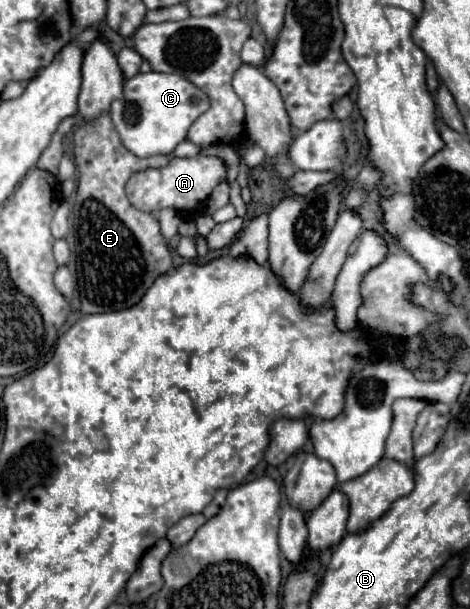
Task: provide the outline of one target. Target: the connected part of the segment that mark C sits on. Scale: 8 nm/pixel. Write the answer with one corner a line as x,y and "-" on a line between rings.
147,71
147,73
137,73
135,77
129,77
123,85
123,97
115,99
111,103
111,121
115,125
115,129
121,135
123,145
137,157
151,157
151,155
159,155
165,153
169,155
181,141
185,141
187,131
191,127
191,123
203,115
203,111
207,111
209,107
209,99
207,93
199,91
199,87
195,87
189,79
183,79
181,75
167,75
167,73
159,73
159,71

